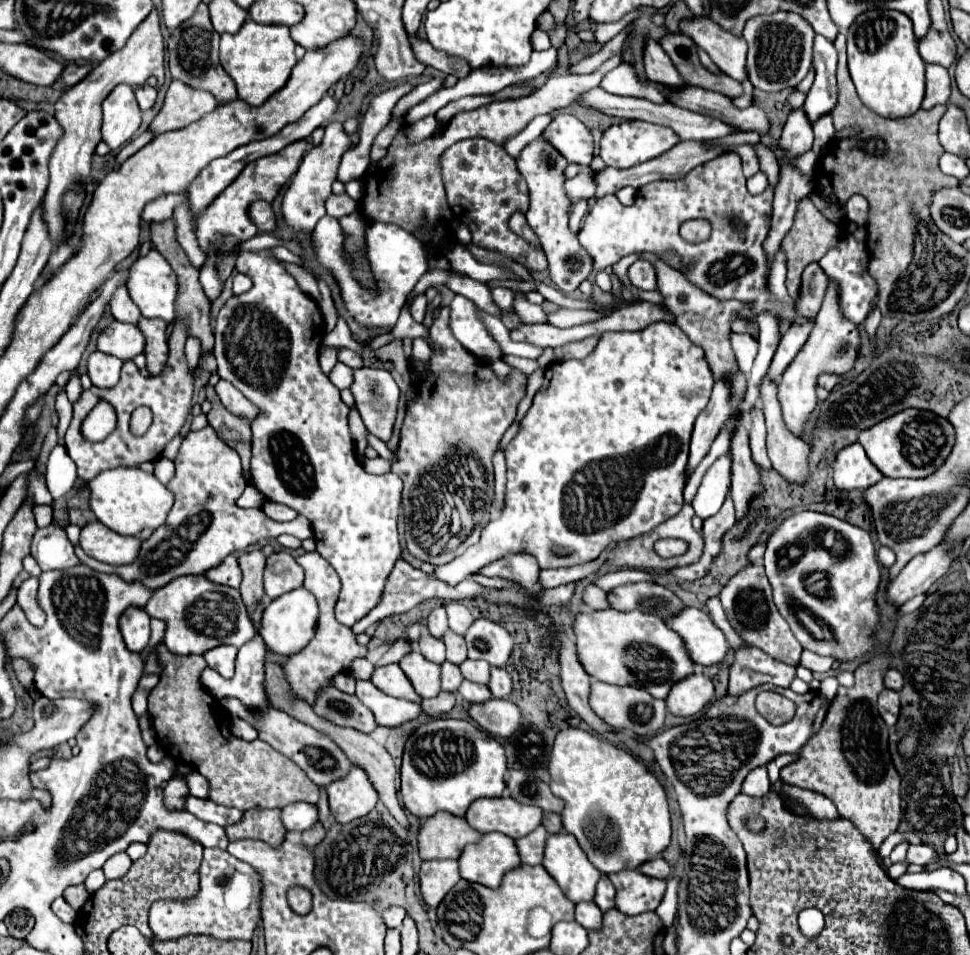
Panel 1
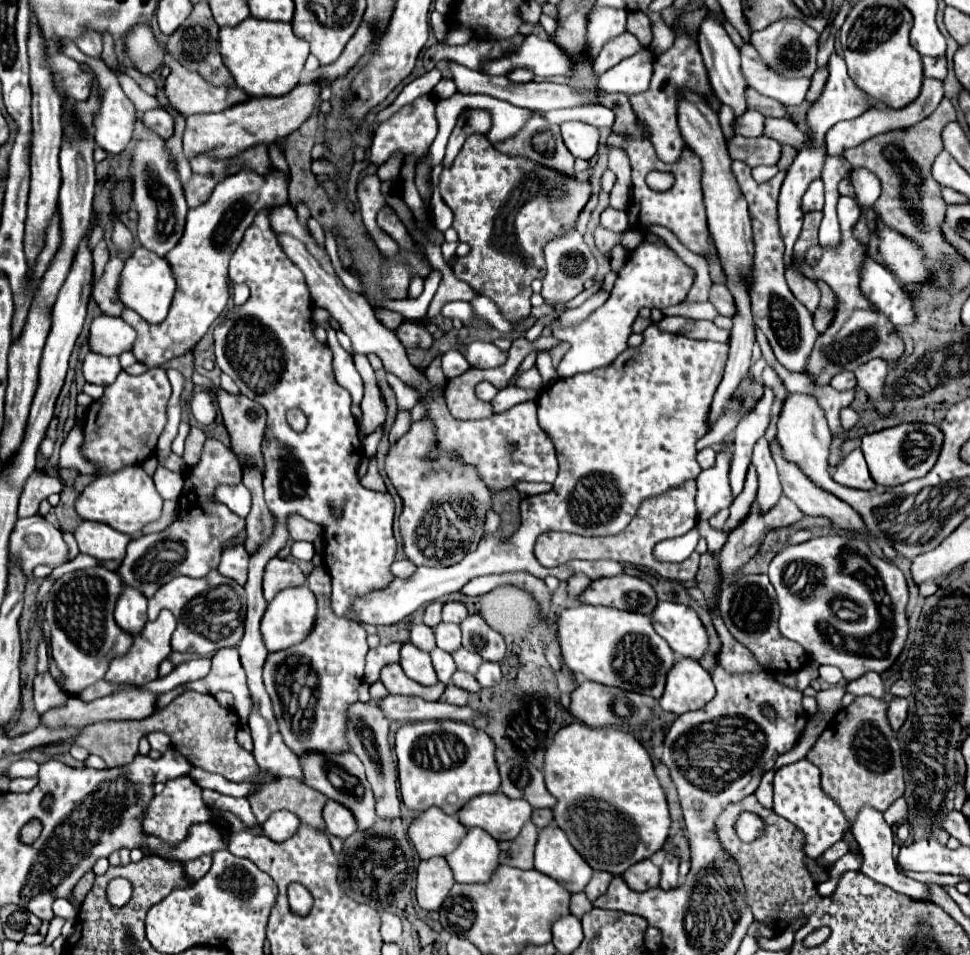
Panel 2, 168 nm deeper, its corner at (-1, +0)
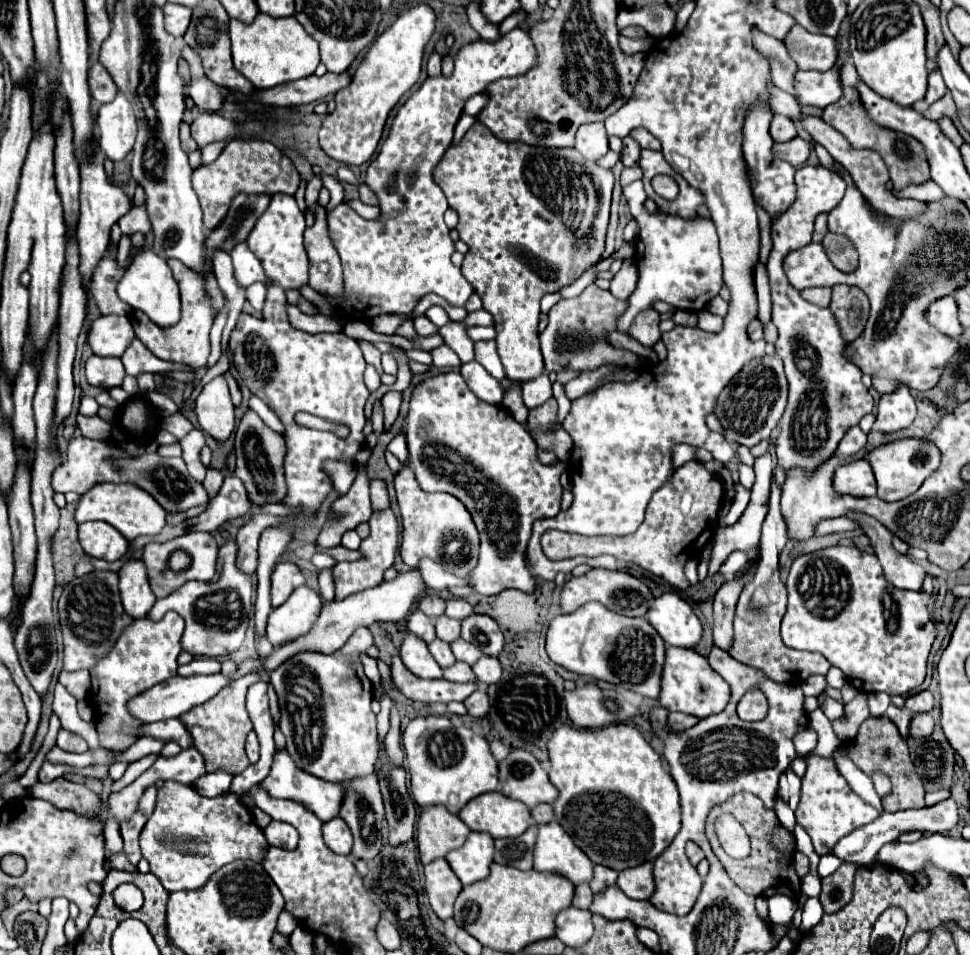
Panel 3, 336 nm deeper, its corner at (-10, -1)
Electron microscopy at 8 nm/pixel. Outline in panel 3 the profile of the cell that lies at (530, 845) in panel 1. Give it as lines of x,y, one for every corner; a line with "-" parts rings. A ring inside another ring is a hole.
529,826
525,834
517,838
495,840
495,862
505,866
515,866
519,870
533,868
533,850
537,840
537,826

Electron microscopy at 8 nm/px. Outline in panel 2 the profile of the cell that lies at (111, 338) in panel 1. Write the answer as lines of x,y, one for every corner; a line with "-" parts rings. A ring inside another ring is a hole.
100,315
92,321
88,345
90,351
98,355
120,355
124,351
132,349
132,343
136,341
136,331
122,321
122,317
108,317

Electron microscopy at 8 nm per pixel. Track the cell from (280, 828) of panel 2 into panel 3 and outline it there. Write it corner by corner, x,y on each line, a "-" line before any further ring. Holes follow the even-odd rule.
271,820
271,824
263,832
265,832
265,838
271,846
279,846
285,850
293,850
299,840
297,828
293,828
287,822
279,822
279,820

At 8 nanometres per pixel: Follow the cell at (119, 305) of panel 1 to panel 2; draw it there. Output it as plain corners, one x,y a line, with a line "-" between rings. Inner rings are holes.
114,253
110,257
110,261
106,263
102,277
94,281
92,297
98,303
98,307
102,309
102,313
112,315
112,317
120,317
120,313
124,309
124,305
122,305
122,301
118,299
118,293
116,293
122,269
124,269
124,259
118,253

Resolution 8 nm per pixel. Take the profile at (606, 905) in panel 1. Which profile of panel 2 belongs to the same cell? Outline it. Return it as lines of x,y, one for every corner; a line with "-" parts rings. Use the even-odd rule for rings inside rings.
604,871
594,873
594,875
592,875
592,879
590,879
590,883
588,883
588,885
586,885
586,889
584,889
584,893
588,895
588,899
590,899
590,901
594,901
596,897
600,897
600,895
608,889
610,879
612,879
612,875
610,875
610,873
604,873

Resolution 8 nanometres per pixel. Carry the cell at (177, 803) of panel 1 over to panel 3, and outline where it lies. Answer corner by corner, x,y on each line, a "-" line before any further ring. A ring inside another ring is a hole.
165,782
165,786
157,792
157,806
151,818
147,820
141,832
141,852
143,858
151,864
151,872
161,880
165,890
199,890
209,882
209,878
225,864
233,860
261,860
261,852
267,842
263,830
255,824
251,810
235,794
223,794
221,798
205,798
193,786
181,782

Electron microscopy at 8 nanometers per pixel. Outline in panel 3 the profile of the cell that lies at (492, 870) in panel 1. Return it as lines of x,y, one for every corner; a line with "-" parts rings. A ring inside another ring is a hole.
471,832
467,842
445,856
457,878
463,882
463,886
485,880
489,876
491,864
493,864
493,838
487,832

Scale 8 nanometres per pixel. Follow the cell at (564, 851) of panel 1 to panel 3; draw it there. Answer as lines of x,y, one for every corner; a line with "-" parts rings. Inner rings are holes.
557,820
539,824
539,836
535,844
535,870
561,874
573,884
585,884
593,880
593,862
585,858
569,834

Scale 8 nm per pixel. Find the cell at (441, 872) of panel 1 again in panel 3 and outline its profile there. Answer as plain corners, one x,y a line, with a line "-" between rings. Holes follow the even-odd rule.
439,858
425,866
425,892
429,896
433,912
441,920
453,916
453,902
461,888
463,888
461,880
455,876
445,858

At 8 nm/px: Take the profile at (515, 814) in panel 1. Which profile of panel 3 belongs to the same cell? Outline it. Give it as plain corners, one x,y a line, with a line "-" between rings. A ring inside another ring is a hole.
501,792
473,798
459,816
471,830
489,832
493,838
517,838
531,826
531,810

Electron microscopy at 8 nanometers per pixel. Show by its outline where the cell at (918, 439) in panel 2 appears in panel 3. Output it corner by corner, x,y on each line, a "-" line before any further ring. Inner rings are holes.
901,438
871,450
867,454
867,460
871,462
873,474
877,478
877,496
881,500
893,502
917,492
923,480
929,478
939,468
941,452
933,442
927,442
925,438

